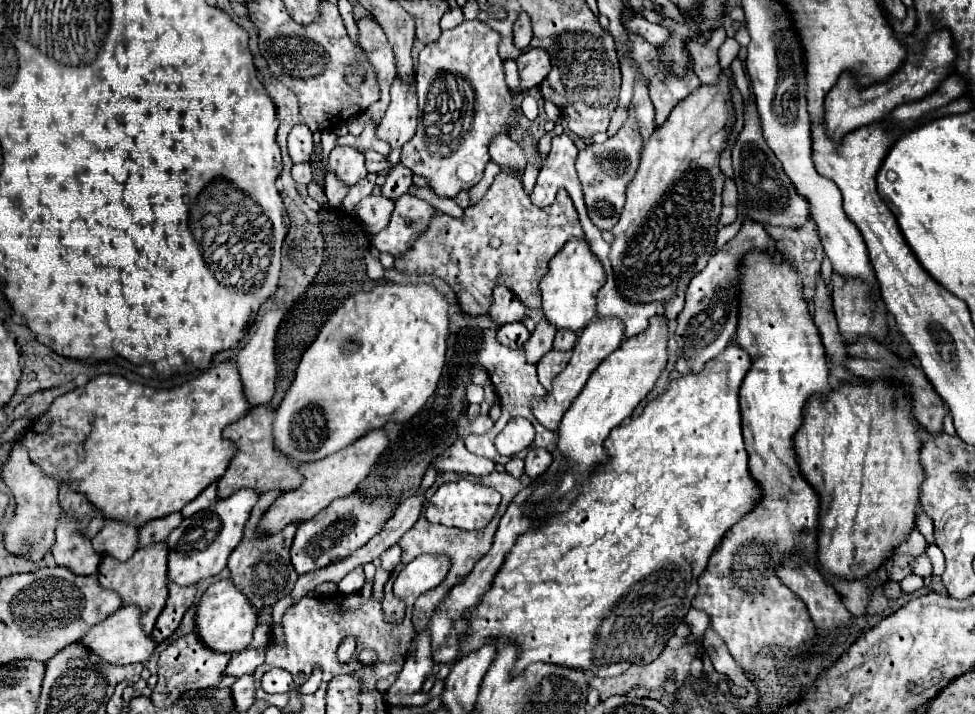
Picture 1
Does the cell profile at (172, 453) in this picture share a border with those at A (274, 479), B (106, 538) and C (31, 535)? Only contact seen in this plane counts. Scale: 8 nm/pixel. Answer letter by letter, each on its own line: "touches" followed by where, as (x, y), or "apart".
A: touches (231, 442)
B: touches (123, 522)
C: touches (37, 465)

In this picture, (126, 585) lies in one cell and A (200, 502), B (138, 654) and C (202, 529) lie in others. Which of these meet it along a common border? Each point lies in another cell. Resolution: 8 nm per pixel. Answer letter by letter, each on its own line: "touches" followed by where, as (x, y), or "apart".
A: apart
B: touches (139, 618)
C: touches (166, 562)

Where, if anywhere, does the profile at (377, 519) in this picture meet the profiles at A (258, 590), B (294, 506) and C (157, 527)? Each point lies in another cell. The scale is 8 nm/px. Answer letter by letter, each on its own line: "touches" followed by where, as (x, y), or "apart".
A: touches (289, 552)
B: touches (325, 507)
C: apart

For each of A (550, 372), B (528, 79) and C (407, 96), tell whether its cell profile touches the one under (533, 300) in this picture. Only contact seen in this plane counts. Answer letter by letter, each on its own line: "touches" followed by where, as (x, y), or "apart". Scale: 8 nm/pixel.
A: apart
B: apart
C: apart

